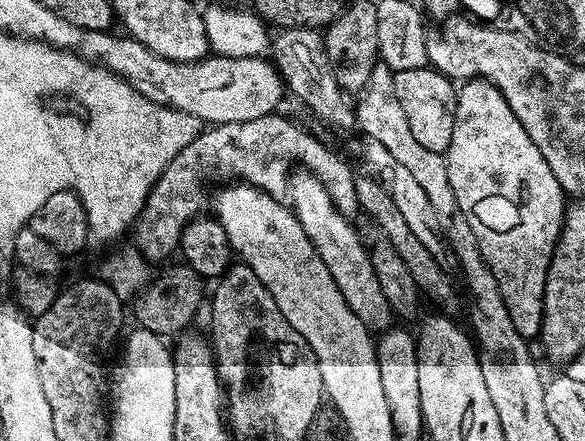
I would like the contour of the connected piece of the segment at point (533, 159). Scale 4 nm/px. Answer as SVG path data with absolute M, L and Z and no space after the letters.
M471 79L460 84L455 129L447 152L447 177L451 181L451 189L455 189L455 201L459 201L459 209L463 209L463 217L467 217L471 230L475 232L475 241L479 241L485 264L491 273L495 273L495 281L499 281L503 301L507 301L511 321L515 321L515 329L523 333L540 332L545 278L553 247L565 220L567 196L559 181L555 181L551 165L543 161L539 145L531 141L527 129L523 129L501 90L489 79Z

